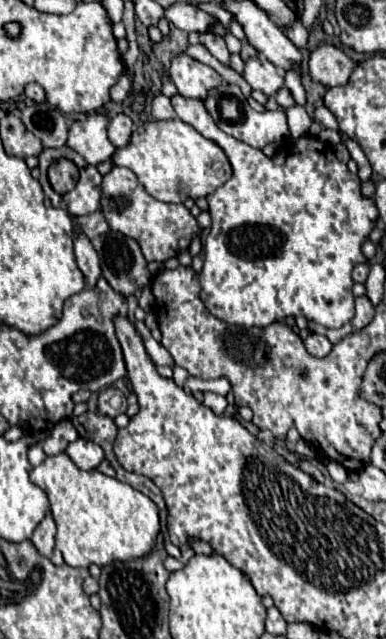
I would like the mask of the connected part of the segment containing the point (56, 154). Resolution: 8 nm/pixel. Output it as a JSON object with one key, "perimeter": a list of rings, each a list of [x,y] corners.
{"perimeter":[[[60,147],[60,149],[44,149],[38,157],[40,161],[56,161],[56,159],[70,159],[80,167],[80,181],[78,185],[64,193],[62,197],[52,191],[52,187],[44,181],[44,191],[46,191],[46,205],[50,207],[62,207],[70,215],[88,215],[100,209],[100,185],[102,185],[102,175],[98,173],[96,167],[88,165],[80,153],[74,153],[70,147]]]}

